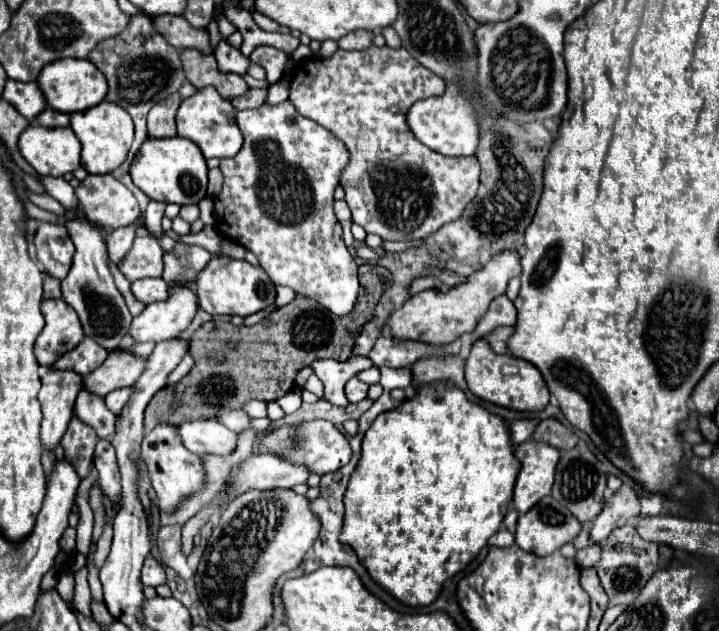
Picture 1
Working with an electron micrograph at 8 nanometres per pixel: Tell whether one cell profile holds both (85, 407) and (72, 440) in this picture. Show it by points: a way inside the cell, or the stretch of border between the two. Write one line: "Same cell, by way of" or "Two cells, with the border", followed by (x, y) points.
Two cells, with the border (73, 413), (76, 413), (80, 420), (92, 425), (99, 439)

